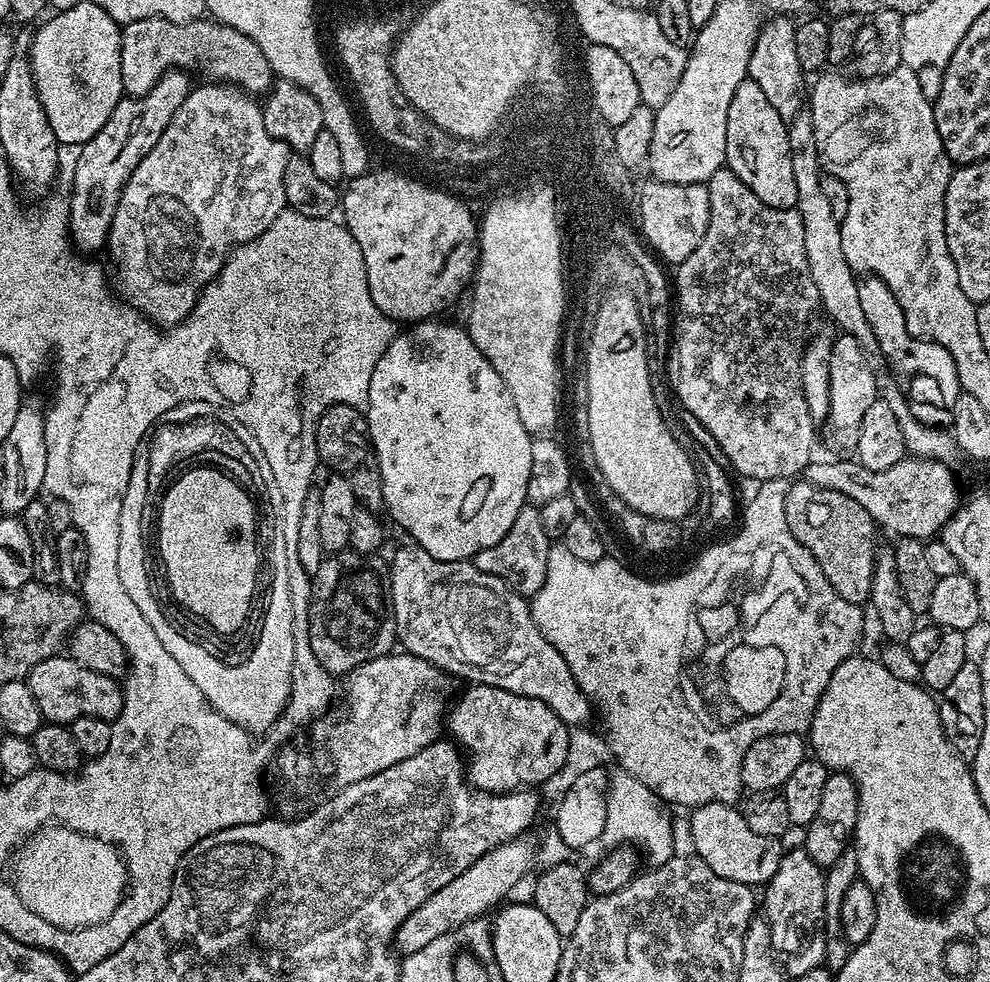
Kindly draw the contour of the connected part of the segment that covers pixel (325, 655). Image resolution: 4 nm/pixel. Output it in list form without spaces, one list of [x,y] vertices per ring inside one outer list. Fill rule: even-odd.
[[[355,550],[333,552],[325,555],[322,566],[318,566],[318,570],[311,576],[312,593],[308,603],[310,646],[314,649],[314,658],[318,658],[318,662],[327,672],[333,674],[353,672],[358,666],[362,666],[362,662],[387,656],[397,643],[392,587],[388,577],[390,568],[385,557],[383,560],[378,555],[380,554],[364,555]]]

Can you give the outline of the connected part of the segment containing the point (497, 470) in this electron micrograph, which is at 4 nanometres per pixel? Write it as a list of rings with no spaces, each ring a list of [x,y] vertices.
[[[444,318],[422,320],[397,331],[396,337],[386,346],[386,354],[378,358],[378,366],[374,366],[374,374],[370,378],[370,398],[366,415],[368,418],[368,433],[372,439],[372,451],[378,458],[378,466],[382,474],[382,494],[384,508],[389,511],[396,524],[409,532],[411,539],[426,554],[434,554],[434,558],[446,562],[472,560],[486,546],[494,546],[494,542],[502,542],[502,538],[514,526],[514,518],[518,518],[518,510],[522,510],[528,497],[530,482],[530,446],[533,437],[522,426],[522,418],[518,418],[518,410],[514,407],[514,398],[510,398],[510,390],[506,390],[506,382],[498,375],[498,370],[490,366],[490,362],[474,346],[468,336],[467,327],[447,324]]]

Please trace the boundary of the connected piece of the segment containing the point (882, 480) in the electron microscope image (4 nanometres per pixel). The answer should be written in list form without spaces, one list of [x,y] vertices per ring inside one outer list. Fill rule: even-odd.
[[[909,455],[898,461],[890,470],[866,470],[855,458],[840,458],[844,460],[813,459],[804,469],[802,476],[807,483],[818,486],[822,490],[838,490],[838,494],[846,494],[846,498],[854,498],[866,514],[876,521],[881,529],[893,532],[893,537],[909,536],[911,532],[924,532],[929,538],[943,533],[946,522],[960,507],[962,495],[956,485],[956,476],[951,472],[949,465],[943,460],[925,460],[919,456]]]

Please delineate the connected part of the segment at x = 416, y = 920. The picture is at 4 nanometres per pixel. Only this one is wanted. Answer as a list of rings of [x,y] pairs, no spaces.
[[[517,838],[500,844],[479,857],[478,862],[462,870],[462,874],[458,874],[454,882],[446,882],[442,890],[430,894],[430,898],[426,898],[426,902],[422,902],[422,906],[418,906],[418,910],[411,912],[406,922],[398,926],[394,941],[395,951],[401,957],[414,954],[422,950],[422,946],[434,942],[434,938],[449,935],[467,920],[483,917],[487,908],[495,909],[501,902],[507,901],[511,897],[508,895],[519,886],[520,879],[531,870],[532,860],[534,864],[534,844],[526,839],[528,838]]]

